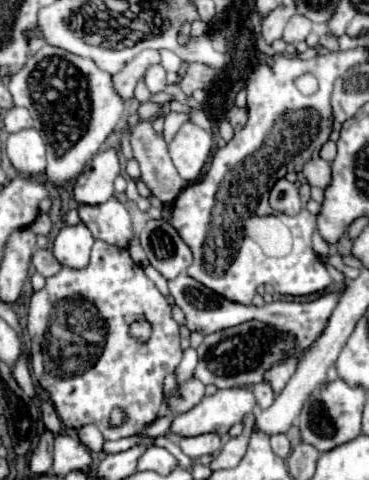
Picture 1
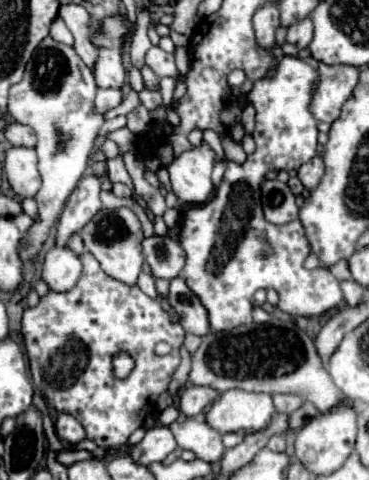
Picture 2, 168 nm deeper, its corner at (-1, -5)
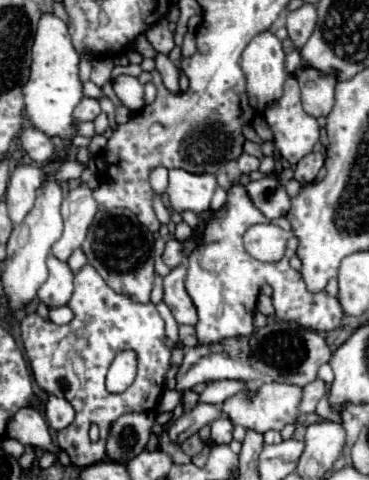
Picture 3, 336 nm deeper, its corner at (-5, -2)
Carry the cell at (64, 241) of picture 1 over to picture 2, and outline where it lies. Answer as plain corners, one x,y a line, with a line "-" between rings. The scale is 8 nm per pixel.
53,247
47,251
43,261
41,279
51,291
67,293
75,287
81,273
81,259
71,253
69,247

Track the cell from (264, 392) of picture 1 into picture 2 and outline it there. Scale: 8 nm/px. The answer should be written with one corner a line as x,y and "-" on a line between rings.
273,395
275,407
279,413
293,413
295,409
299,409
305,401
297,395

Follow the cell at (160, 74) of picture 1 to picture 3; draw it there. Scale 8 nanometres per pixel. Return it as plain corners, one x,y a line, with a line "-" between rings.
165,18
159,20
159,22
155,22
155,24
145,32
145,36
147,36
147,40
151,42
151,46
155,48
155,52
169,54
169,52
175,48
175,44
173,44
173,34
169,32

